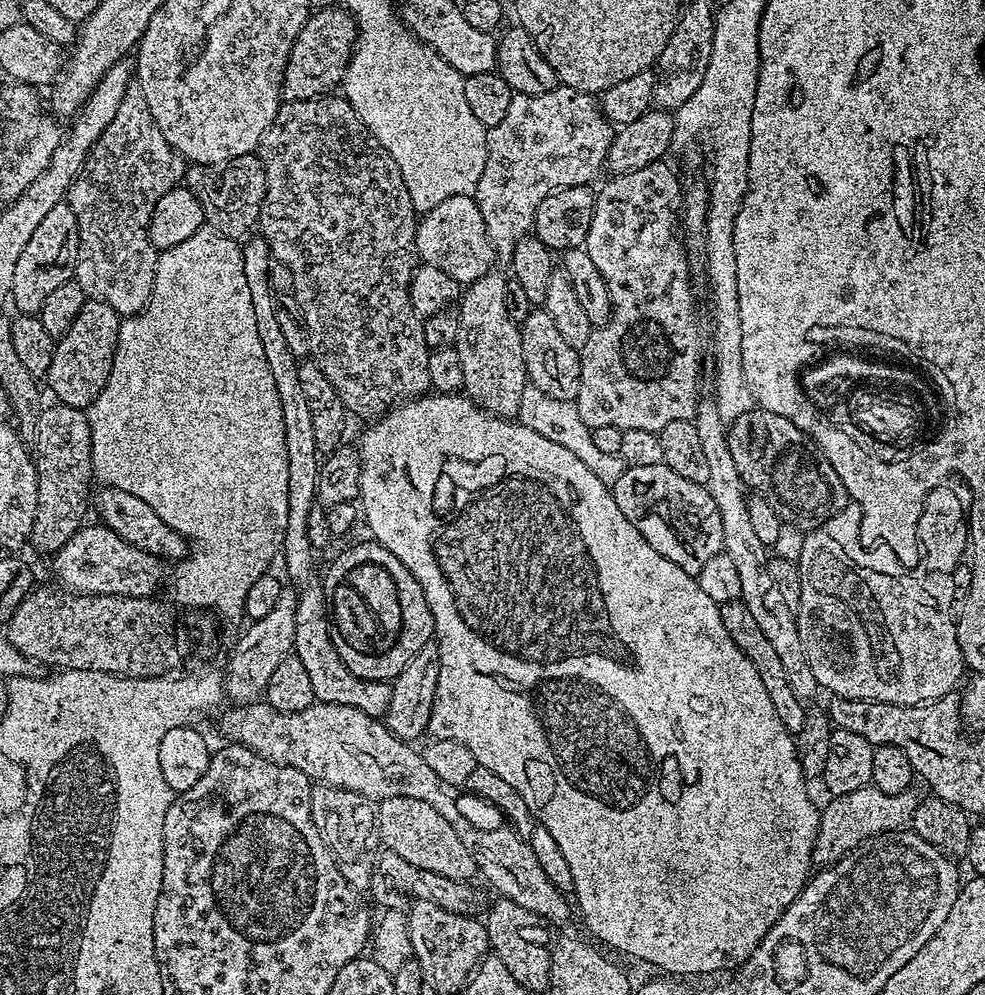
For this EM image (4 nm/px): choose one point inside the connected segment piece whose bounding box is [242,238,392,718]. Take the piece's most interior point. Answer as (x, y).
(334, 683)

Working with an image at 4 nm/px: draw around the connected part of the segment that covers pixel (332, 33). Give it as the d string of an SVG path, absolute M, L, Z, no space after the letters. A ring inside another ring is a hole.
M343 6L313 11L290 50L290 58L286 62L284 71L283 99L285 101L313 100L331 93L335 89L332 87L335 84L337 87L343 81L357 43L356 23L351 13Z

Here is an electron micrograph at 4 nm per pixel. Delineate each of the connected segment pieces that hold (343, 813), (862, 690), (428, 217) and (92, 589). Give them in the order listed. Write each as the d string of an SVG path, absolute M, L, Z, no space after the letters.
M316 782L312 786L310 806L316 828L320 831L325 846L332 851L332 857L336 859L342 878L346 878L346 882L353 888L364 890L372 878L374 879L374 873L377 871L377 805L357 792Z
M848 503L846 510L834 514L826 522L805 535L798 561L802 598L794 609L798 638L806 650L806 662L814 670L821 689L833 697L877 700L887 704L931 704L957 691L956 683L965 679L964 655L958 646L956 620L947 607L937 607L929 601L914 599L915 579L904 576L905 565L896 563L883 551L871 552L860 539L862 511Z
M475 195L446 198L446 202L438 202L438 206L419 217L416 226L416 255L423 263L438 266L438 270L446 270L446 274L450 274L450 278L462 286L470 285L493 271L492 259L497 259L498 253L486 234Z
M99 522L85 523L83 528L66 542L66 546L59 548L54 553L52 568L56 576L61 580L63 587L69 592L80 592L84 596L147 596L151 597L152 592L160 584L160 579L165 579L166 572L163 572L162 561L157 556L150 555L146 550L138 550L138 546L130 546L126 538L120 538L114 534L106 525Z

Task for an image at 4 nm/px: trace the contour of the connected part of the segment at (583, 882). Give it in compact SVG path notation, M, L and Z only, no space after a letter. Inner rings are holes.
M425 394L425 395L423 395L423 396L417 396L417 397L416 397L416 399L414 399L414 400L406 400L406 401L403 401L403 402L401 402L401 403L399 403L399 404L397 404L397 405L395 405L395 406L393 406L393 407L391 407L391 408L389 408L389 409L388 409L388 411L387 411L387 412L385 412L385 413L384 413L384 415L383 415L383 416L381 416L381 417L379 417L379 419L377 419L377 420L376 420L376 421L375 421L375 422L372 422L372 423L369 423L369 424L372 424L372 425L370 425L370 426L369 426L369 428L368 428L368 429L366 429L366 430L365 430L365 432L364 432L364 433L362 433L362 434L361 434L361 436L360 436L360 444L359 444L359 443L358 443L358 451L359 451L359 454L360 454L360 498L359 498L359 501L358 501L358 504L359 504L359 507L360 507L360 508L361 508L361 509L362 509L362 520L363 520L363 523L364 523L364 520L365 520L365 522L366 522L366 523L368 523L368 528L369 528L369 530L370 530L370 531L372 531L372 536L371 536L371 539L372 539L372 540L373 540L373 541L375 541L375 543L378 543L378 544L381 544L381 545L382 545L382 546L386 546L386 550L390 550L390 554L394 554L394 558L398 558L398 562L402 562L402 566L406 566L406 567L407 567L407 568L408 568L408 569L409 569L409 570L410 570L410 574L414 574L414 578L418 578L418 582L419 582L419 583L420 583L420 585L421 585L421 586L422 586L422 594L426 594L426 602L427 602L427 603L428 603L428 605L429 605L429 606L430 606L430 614L431 614L431 615L432 615L432 617L433 617L433 618L434 618L434 626L435 626L435 627L436 627L436 631L435 631L435 633L434 633L434 639L435 639L435 641L436 641L436 645L438 645L438 647L439 647L439 648L440 648L440 665L439 665L439 666L438 666L438 690L434 690L434 710L433 710L433 711L432 711L432 713L431 713L431 714L430 714L430 722L429 722L429 723L428 723L428 732L429 732L429 733L431 733L431 735L432 735L432 736L433 736L433 737L435 737L435 739L437 739L437 740L457 740L457 741L458 741L458 742L462 742L462 743L463 743L463 744L467 744L467 745L469 745L469 746L477 746L477 745L476 745L476 744L480 744L480 748L479 748L479 747L478 747L478 764L479 764L479 767L482 767L482 768L485 768L485 769L486 769L486 770L494 770L494 774L498 774L498 778L506 778L506 782L510 782L510 786L514 786L514 790L518 790L518 794L522 794L522 802L526 802L526 806L530 806L530 810L531 810L531 811L532 811L532 819L533 819L533 821L536 821L536 822L539 822L539 823L540 823L540 824L541 824L541 825L542 825L542 826L543 826L543 828L545 828L545 829L546 829L546 830L550 830L550 834L551 834L551 836L552 836L552 837L553 837L553 838L554 838L554 842L558 842L558 847L559 847L559 848L561 848L561 849L562 849L562 855L564 855L564 857L566 857L566 863L568 863L568 864L569 864L569 865L570 865L570 878L571 878L571 879L572 879L572 892L573 892L573 893L574 893L574 904L575 904L575 907L576 907L576 904L577 904L577 906L578 906L578 907L580 907L580 916L581 916L581 918L582 918L582 919L584 919L584 924L585 924L585 926L586 926L586 927L588 927L588 928L589 928L589 930L590 930L590 931L592 931L592 932L593 932L593 934L594 934L594 935L596 935L596 936L597 936L597 938L596 938L596 937L595 937L595 939L596 939L596 940L597 940L597 941L599 941L599 943L600 943L600 944L601 944L601 945L604 945L604 944L609 944L609 946L610 946L610 947L612 947L612 948L613 948L613 950L614 950L614 951L616 951L616 952L621 952L621 954L622 954L622 955L624 955L624 956L633 956L633 958L634 958L634 959L636 959L636 960L641 960L641 962L642 962L642 963L644 963L644 964L653 964L653 966L654 966L654 967L656 967L656 970L659 970L659 971L660 971L660 972L661 972L661 973L664 973L664 974L671 974L671 975L673 975L673 976L675 976L675 977L677 977L677 978L693 978L693 977L692 977L692 976L704 976L704 975L706 975L706 974L707 974L707 972L724 972L724 971L726 971L726 970L727 970L727 968L732 968L732 970L736 970L736 969L739 969L739 967L740 967L740 965L741 965L741 964L745 964L745 962L747 962L747 960L748 960L748 955L749 955L749 954L750 954L750 953L752 953L752 952L753 952L753 950L754 950L754 949L755 949L755 948L757 948L757 947L758 947L758 946L759 946L759 945L760 945L760 943L761 943L761 942L762 942L762 938L763 938L763 937L764 937L764 935L766 935L766 934L767 934L767 933L768 933L768 931L770 931L770 930L771 930L771 929L772 929L772 927L773 927L773 926L774 926L774 922L778 922L778 918L779 918L779 917L780 917L780 915L782 915L782 914L783 914L783 912L785 912L785 910L786 910L786 909L788 909L788 907L789 907L789 906L790 906L790 902L794 902L794 898L798 898L798 894L799 894L799 893L800 893L800 892L801 892L801 891L802 891L802 890L803 890L803 888L804 888L804 887L805 887L805 886L806 886L806 885L807 885L807 884L808 884L808 882L809 882L809 879L810 879L810 877L811 877L811 876L812 876L812 875L813 875L813 872L814 872L814 865L813 865L813 862L812 862L812 851L813 851L813 850L814 850L814 842L815 842L815 841L816 841L816 835L817 835L817 834L818 834L818 826L819 826L819 825L820 825L820 812L819 812L819 811L818 811L818 809L816 809L816 808L815 808L815 806L814 806L814 805L812 805L812 803L811 803L811 802L810 802L810 798L809 798L809 797L808 797L808 795L807 795L807 794L806 794L806 781L805 781L805 780L804 780L804 775L803 775L803 774L802 774L802 766L801 766L801 765L800 765L800 763L799 763L799 762L798 762L798 754L797 754L797 753L796 753L796 742L795 742L795 739L794 739L794 738L793 738L793 736L792 736L792 735L791 735L791 734L790 734L790 733L788 733L788 731L787 731L787 730L786 730L786 728L785 728L785 727L784 727L784 726L782 726L782 720L781 720L781 719L780 719L780 718L778 718L778 714L777 714L777 713L776 713L776 712L775 712L775 710L774 710L774 702L770 702L770 694L766 694L766 686L762 686L762 678L758 678L758 670L754 670L754 662L750 662L750 658L746 658L746 654L742 654L742 650L738 650L738 646L736 646L736 645L735 645L735 644L734 644L734 638L730 638L730 634L726 634L726 626L722 626L722 614L721 614L721 613L720 613L720 605L719 605L719 604L715 604L715 603L714 603L714 602L713 602L713 601L712 601L712 600L711 600L711 599L710 599L710 598L709 598L709 596L707 596L707 594L705 594L705 593L704 593L704 592L703 592L703 591L702 591L702 586L701 586L701 585L700 585L700 581L699 581L699 579L697 579L697 577L694 577L694 576L692 576L692 575L690 575L690 573L689 573L689 572L687 572L687 571L686 571L686 570L682 570L682 566L674 566L674 562L670 562L670 558L662 558L662 554L658 554L658 550L654 550L654 546L650 546L650 542L646 542L646 538L642 538L642 534L638 534L638 530L634 530L634 526L630 526L630 522L626 522L626 514L622 514L622 510L618 510L618 502L614 502L614 498L613 498L613 497L612 497L612 489L611 489L611 487L609 487L609 485L607 485L607 484L603 484L603 482L602 482L602 481L600 481L600 479L599 479L599 478L598 478L598 477L597 477L597 476L595 476L595 474L593 474L593 473L592 473L592 471L591 471L591 470L590 470L590 469L588 469L588 467L586 467L586 465L584 465L584 464L583 464L583 463L582 463L582 461L580 461L580 460L579 460L579 458L577 458L577 456L575 456L575 455L574 455L574 454L570 454L570 450L565 450L565 448L564 448L564 447L562 447L562 446L558 446L558 442L550 442L550 438L542 438L542 434L534 434L534 430L530 430L530 429L529 429L529 428L528 428L528 427L527 427L527 426L525 426L525 425L524 425L524 424L521 424L521 423L519 423L519 422L517 422L517 421L516 421L516 420L515 420L515 419L512 419L512 418L505 418L505 417L503 417L503 416L494 416L494 415L492 415L492 413L490 413L490 412L488 412L488 411L487 411L487 410L485 410L485 408L481 408L481 407L480 407L480 405L479 405L479 404L476 404L476 403L475 403L475 402L473 402L473 401L472 401L472 400L471 400L471 398L469 398L469 397L468 397L468 396L467 396L467 395L464 395L464 394Z

